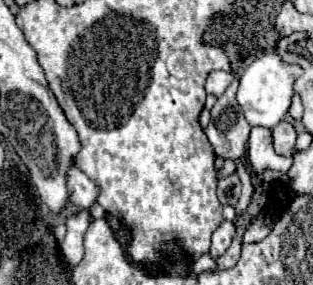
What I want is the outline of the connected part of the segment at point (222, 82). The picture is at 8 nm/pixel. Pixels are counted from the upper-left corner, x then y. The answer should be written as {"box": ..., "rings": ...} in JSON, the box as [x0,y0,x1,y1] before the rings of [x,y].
{"box":[206,72,230,96],"rings":[[[212,72],[206,80],[206,94],[222,96],[228,84],[230,84],[230,76],[226,72]]]}

